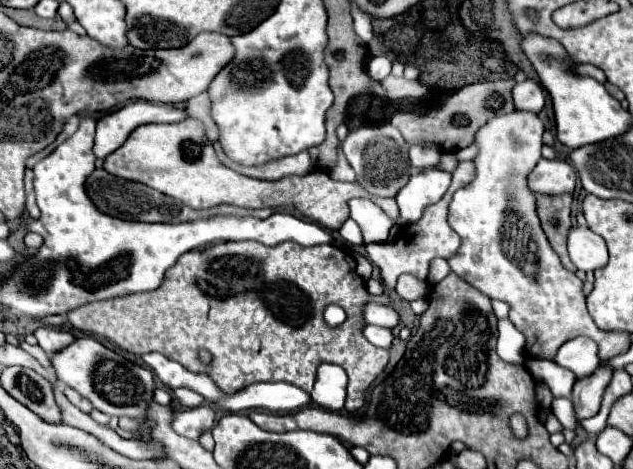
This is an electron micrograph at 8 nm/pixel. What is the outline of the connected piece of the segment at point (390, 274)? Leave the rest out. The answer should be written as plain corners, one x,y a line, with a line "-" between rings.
459,162
459,166
453,170
453,180
451,180
449,190
445,192
445,196
437,204
431,204
425,210
425,214
421,216
419,222
415,222
411,226
403,226
401,232
399,232
399,236
397,236
397,240
391,242
391,244
369,244
367,246
367,256
369,256
369,260
375,266
379,266
381,280
383,280
383,284
389,290
395,288
395,280
401,274
413,274
418,279
426,281
428,275
427,268
429,268
429,262
433,258
451,258
457,252
461,240
451,230
451,226
447,224
447,206
449,206
451,196
455,194
455,190
463,188
465,184
469,184
473,180
473,176
475,176
473,162

